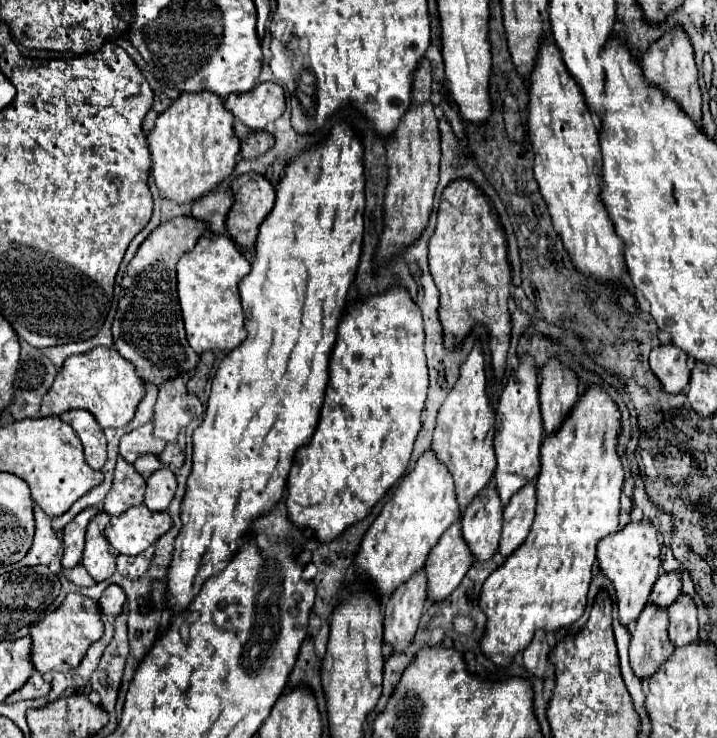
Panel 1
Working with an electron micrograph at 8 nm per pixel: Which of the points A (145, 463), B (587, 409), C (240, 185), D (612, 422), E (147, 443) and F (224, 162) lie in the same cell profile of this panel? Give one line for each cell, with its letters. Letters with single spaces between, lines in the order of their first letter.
A
B D
C
E
F

